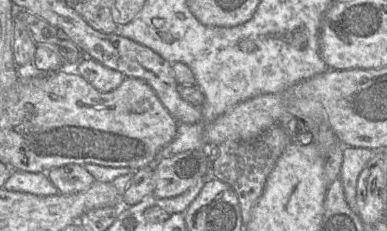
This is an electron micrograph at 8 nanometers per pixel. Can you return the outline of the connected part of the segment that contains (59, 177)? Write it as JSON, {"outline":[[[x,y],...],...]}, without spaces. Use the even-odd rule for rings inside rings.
{"outline":[[[67,164],[49,170],[46,175],[60,194],[75,194],[86,191],[95,178],[79,164]]]}

